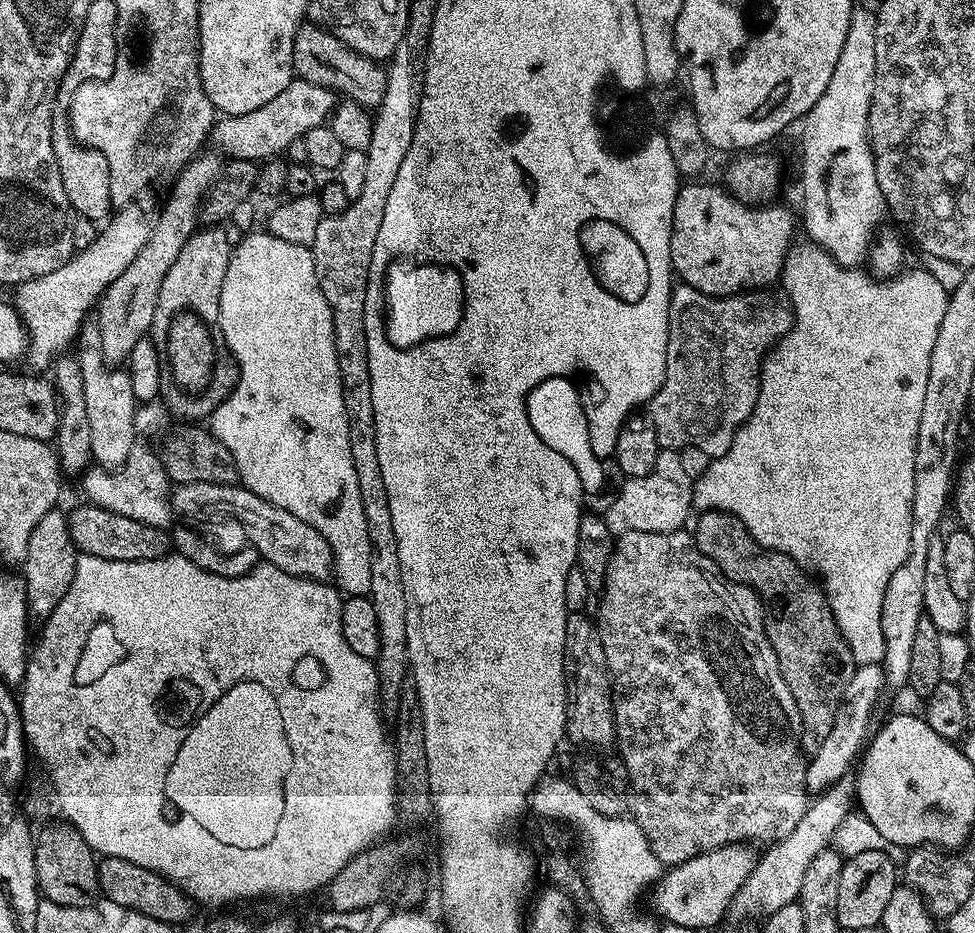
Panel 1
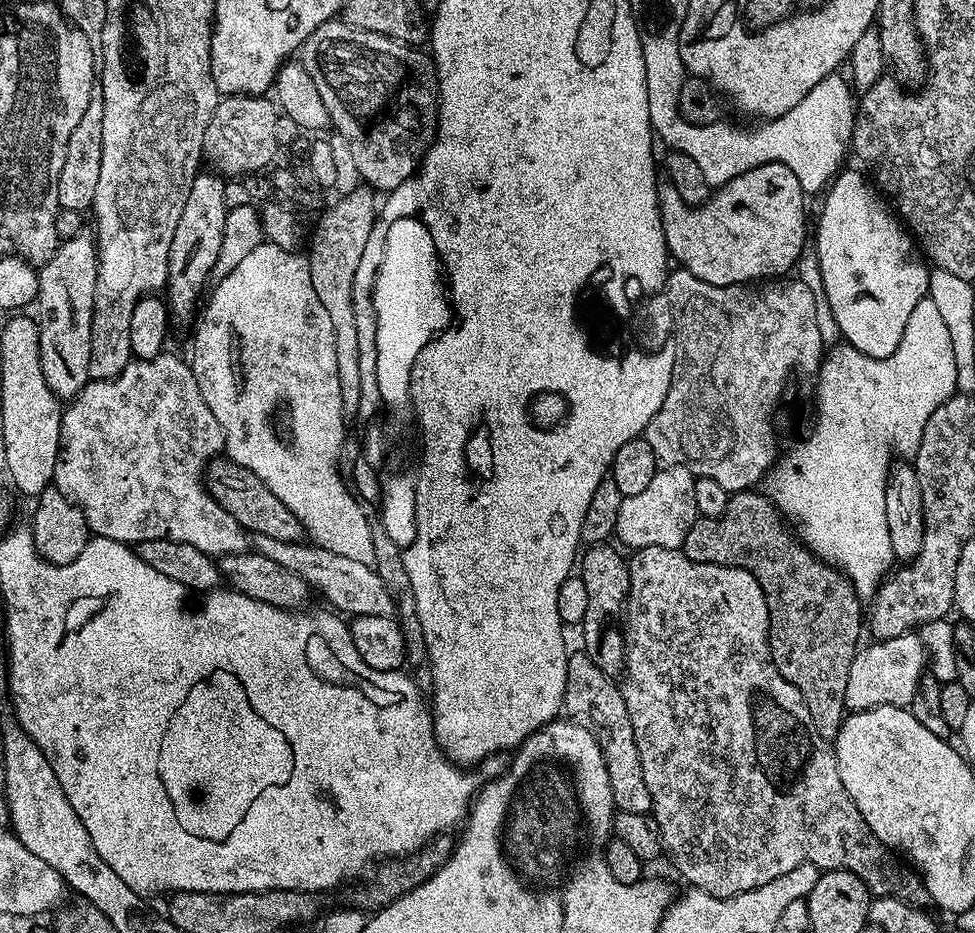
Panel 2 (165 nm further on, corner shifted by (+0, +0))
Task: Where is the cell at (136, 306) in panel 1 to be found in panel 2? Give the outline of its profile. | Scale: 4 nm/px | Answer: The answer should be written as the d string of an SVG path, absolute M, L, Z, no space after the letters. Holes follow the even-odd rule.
M224 96L216 105L210 126L206 126L204 156L207 163L209 160L213 164L209 165L225 178L240 178L267 169L280 148L274 138L277 115L277 105L264 96Z

